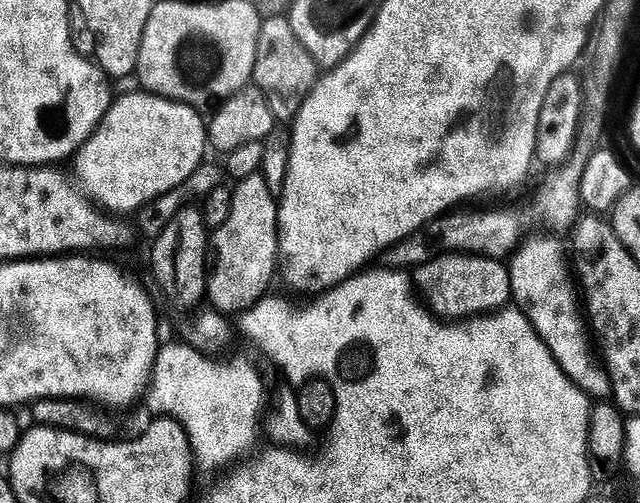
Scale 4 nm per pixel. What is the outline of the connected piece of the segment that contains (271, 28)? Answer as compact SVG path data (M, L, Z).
M290 16L266 18L257 43L253 85L265 95L269 103L269 111L273 111L276 122L294 122L301 107L307 101L307 96L315 90L315 83L320 76L320 66L315 64L313 55L309 55L301 39L297 39L291 26Z

